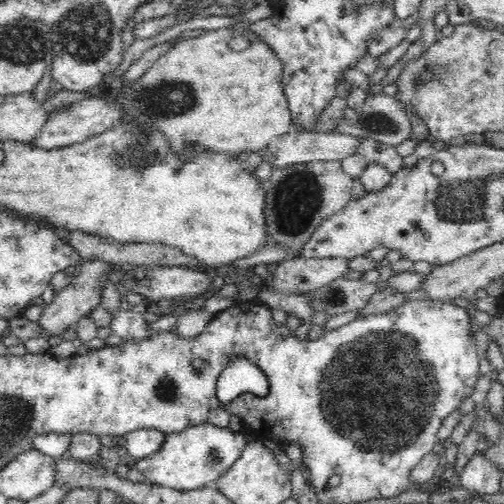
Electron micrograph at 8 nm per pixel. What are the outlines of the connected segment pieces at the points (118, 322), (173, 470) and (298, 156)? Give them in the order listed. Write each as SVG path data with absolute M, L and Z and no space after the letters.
M131 308L129 310L118 309L112 312L110 330L112 334L120 336L126 341L139 341L142 337L150 336L148 322L143 317L143 310Z
M204 422L184 432L168 433L156 454L136 460L134 466L142 472L148 483L179 491L193 491L209 487L220 480L242 456L251 441L242 430L234 432L228 427L220 428Z
M292 131L274 138L261 152L274 169L314 161L341 161L358 151L360 140L338 131L310 133Z

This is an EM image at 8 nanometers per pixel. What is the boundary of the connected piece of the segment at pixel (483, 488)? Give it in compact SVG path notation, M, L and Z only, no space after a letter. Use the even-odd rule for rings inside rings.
M478 451L461 470L460 483L466 490L479 494L494 494L501 492L501 473L498 467L482 453Z

